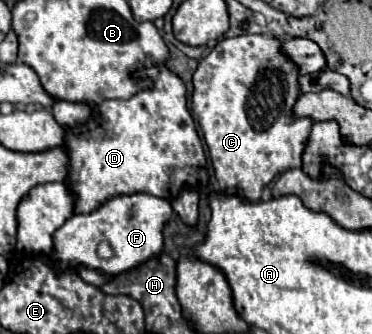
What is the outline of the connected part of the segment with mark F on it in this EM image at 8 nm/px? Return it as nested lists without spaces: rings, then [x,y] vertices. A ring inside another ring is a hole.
[[[131,193],[131,195],[117,195],[99,205],[91,213],[79,213],[65,221],[61,229],[55,233],[55,251],[53,259],[59,259],[57,267],[71,267],[71,265],[87,265],[91,269],[101,269],[109,275],[117,275],[137,267],[139,263],[147,261],[149,257],[161,253],[163,235],[161,229],[165,221],[169,221],[173,209],[167,199],[147,195],[147,193]],[[101,241],[107,241],[113,249],[111,259],[101,259],[97,255],[97,247]]]

